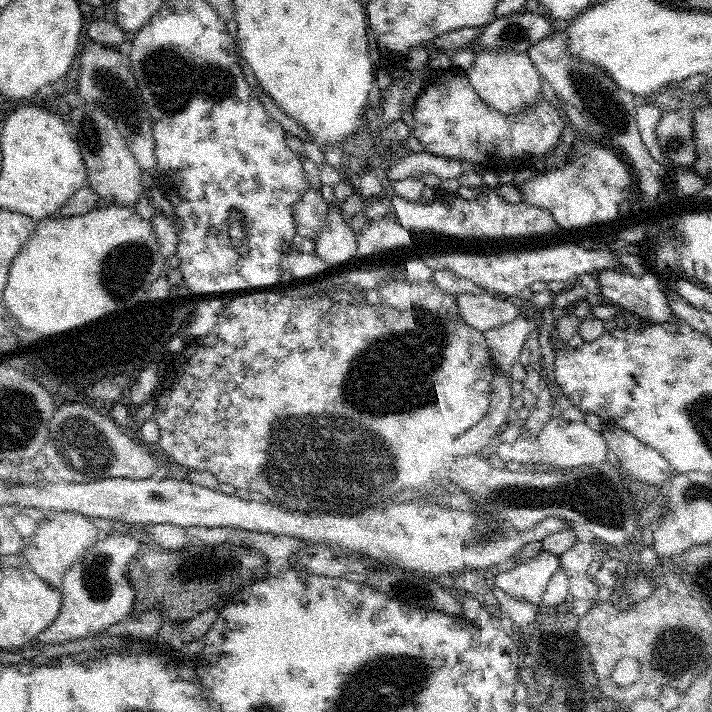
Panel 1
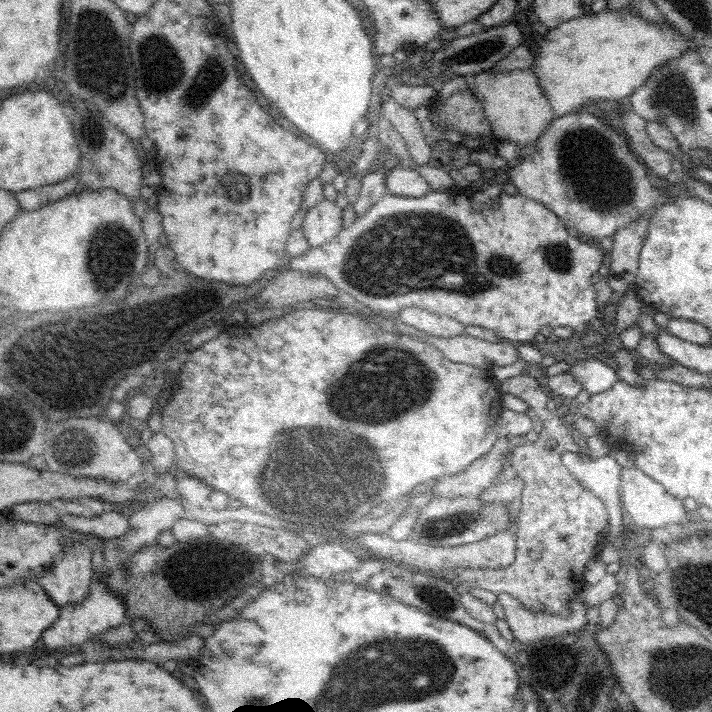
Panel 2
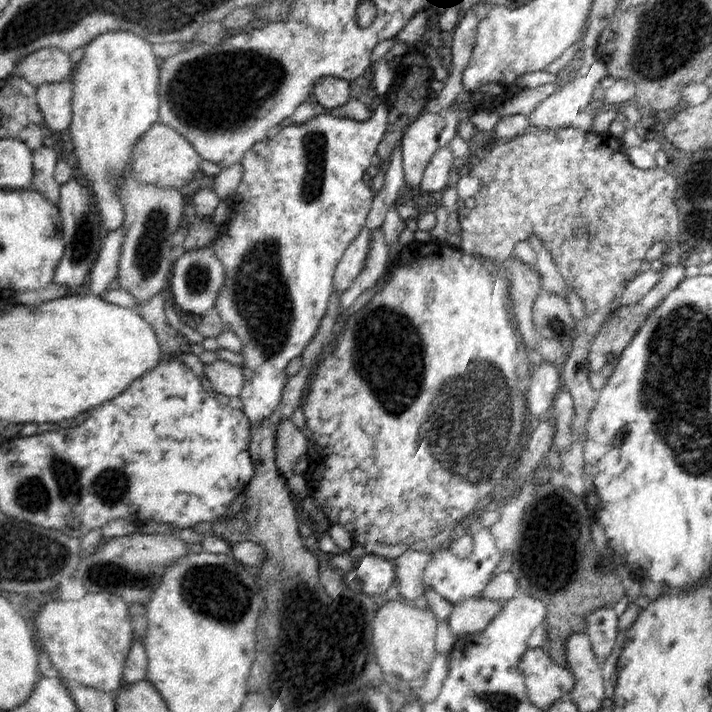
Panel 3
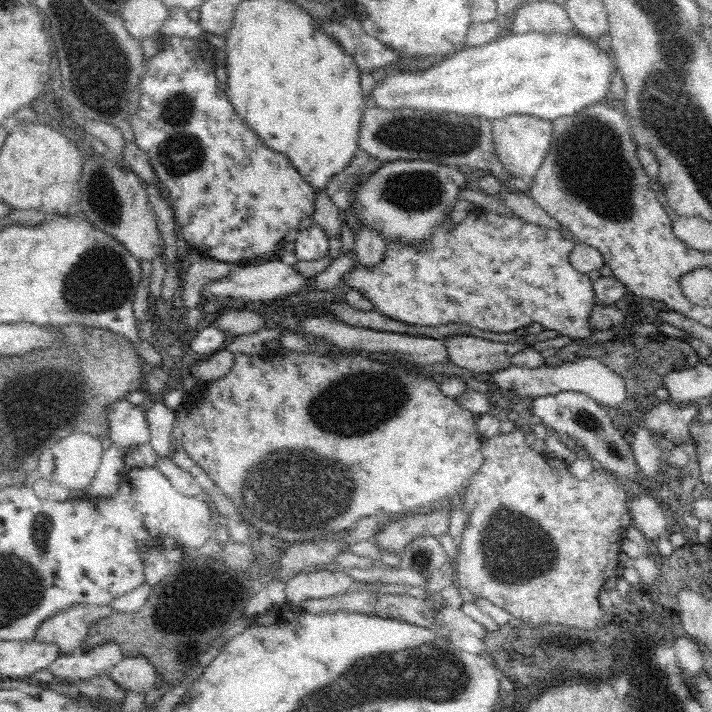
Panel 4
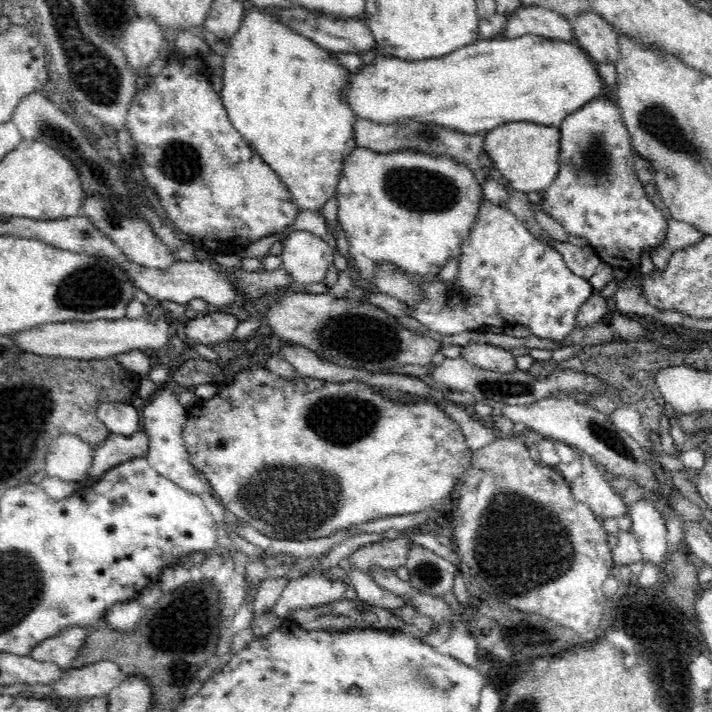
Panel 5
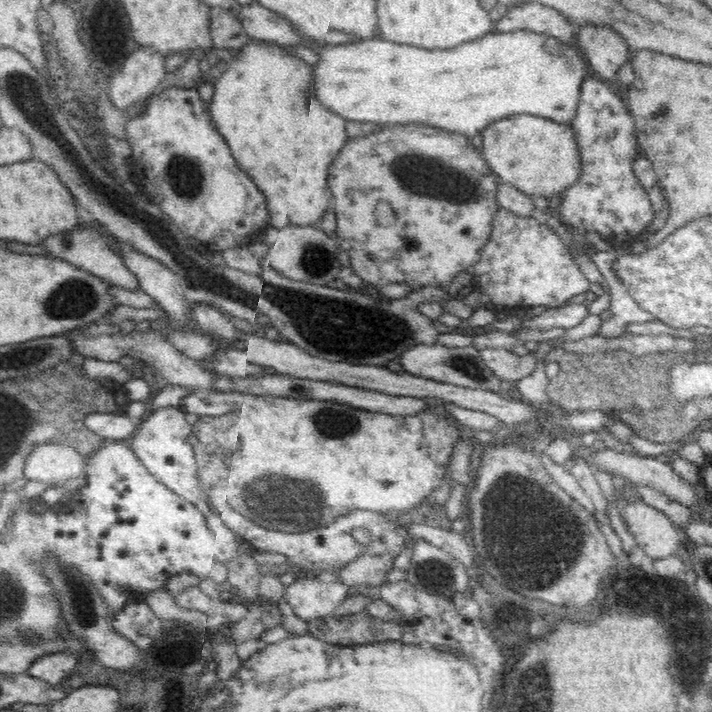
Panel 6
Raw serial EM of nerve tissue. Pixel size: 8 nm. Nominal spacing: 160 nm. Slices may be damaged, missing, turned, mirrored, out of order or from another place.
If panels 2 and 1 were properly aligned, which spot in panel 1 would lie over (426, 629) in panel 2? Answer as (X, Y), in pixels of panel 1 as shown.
(427, 636)

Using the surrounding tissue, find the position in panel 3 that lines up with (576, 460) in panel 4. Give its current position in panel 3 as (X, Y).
(500, 170)

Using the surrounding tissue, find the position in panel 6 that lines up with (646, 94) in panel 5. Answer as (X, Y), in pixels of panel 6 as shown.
(648, 86)

